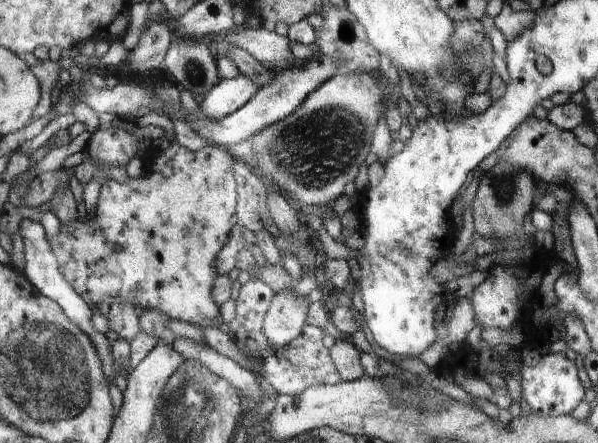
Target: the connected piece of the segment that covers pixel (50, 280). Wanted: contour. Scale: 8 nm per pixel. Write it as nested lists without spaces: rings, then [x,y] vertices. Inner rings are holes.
[[[25,220],[21,224],[20,233],[26,245],[26,261],[28,264],[25,267],[25,271],[27,275],[29,275],[31,282],[33,282],[43,294],[46,294],[48,298],[57,301],[63,307],[67,316],[71,320],[74,320],[81,329],[85,332],[92,332],[89,303],[77,293],[73,285],[63,274],[59,259],[55,254],[50,237],[47,236],[45,227],[43,227],[40,222]]]

